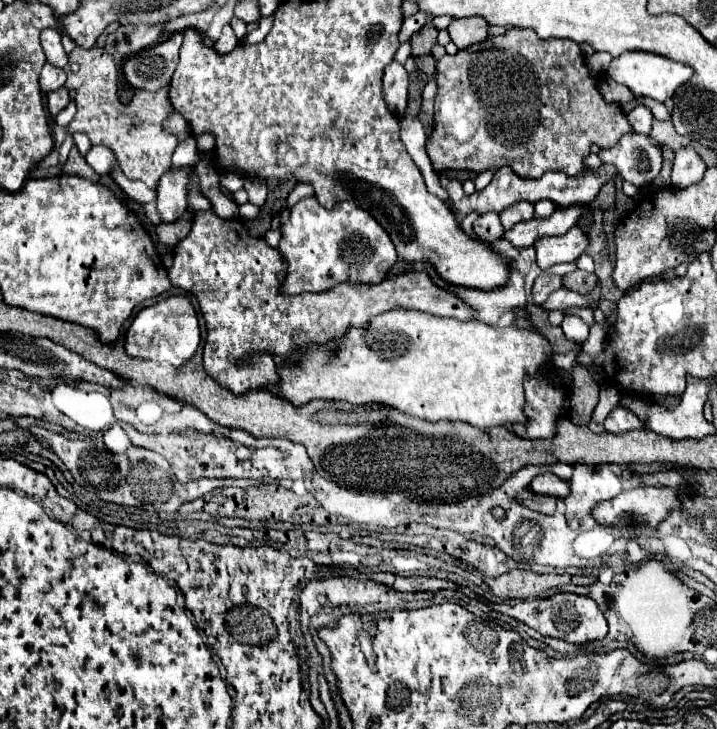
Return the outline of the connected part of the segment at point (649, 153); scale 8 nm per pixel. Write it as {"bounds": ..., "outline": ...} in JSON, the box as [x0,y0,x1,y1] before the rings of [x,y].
{"bounds":[599,132,661,186],"outline":[[[629,132],[613,148],[599,152],[605,164],[613,164],[619,176],[635,186],[653,182],[661,170],[661,146],[653,142],[651,136],[639,136],[639,132]]]}

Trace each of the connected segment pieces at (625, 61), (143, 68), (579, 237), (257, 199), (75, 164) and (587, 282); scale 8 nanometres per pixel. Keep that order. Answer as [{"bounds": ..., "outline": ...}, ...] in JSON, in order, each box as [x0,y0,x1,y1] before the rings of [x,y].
[{"bounds":[607,52,693,102],"outline":[[[625,52],[611,60],[607,76],[611,76],[619,84],[625,84],[635,96],[647,96],[657,102],[665,102],[681,84],[685,84],[685,80],[689,80],[689,76],[693,76],[693,68],[651,52]]]},{"bounds":[123,34,183,92],"outline":[[[171,34],[163,42],[127,58],[123,64],[123,72],[129,84],[133,88],[149,92],[157,92],[169,86],[171,76],[179,62],[181,40],[183,40],[181,34]]]},{"bounds":[537,226,589,270],"outline":[[[577,226],[561,236],[543,236],[537,240],[537,264],[541,270],[551,268],[559,262],[575,262],[581,254],[587,252],[589,236]]]},{"bounds":[245,180,267,206],"outline":[[[245,180],[245,190],[249,194],[249,202],[263,206],[265,198],[267,198],[267,186],[261,180]]]},{"bounds":[63,150,99,184],"outline":[[[71,150],[69,164],[71,166],[63,166],[63,174],[67,174],[67,176],[83,176],[83,178],[99,184],[99,176],[89,168],[89,164],[85,162],[85,158],[77,150]]]},{"bounds":[563,270,597,294],"outline":[[[575,270],[575,272],[567,274],[567,276],[563,276],[563,284],[569,290],[575,290],[579,294],[587,294],[597,284],[597,276],[589,274],[585,270]]]}]

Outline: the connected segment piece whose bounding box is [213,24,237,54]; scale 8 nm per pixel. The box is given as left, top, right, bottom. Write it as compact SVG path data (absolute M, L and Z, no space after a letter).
M227 24L227 26L223 28L223 32L221 32L221 36L219 36L219 40L215 42L215 46L213 46L213 48L215 48L217 52L225 54L225 52L231 52L235 46L237 46L237 38L235 38L235 34L233 34L231 26Z

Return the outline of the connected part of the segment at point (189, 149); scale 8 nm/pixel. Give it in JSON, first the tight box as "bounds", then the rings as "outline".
{"bounds":[172,136,199,168],"outline":[[[192,136],[179,143],[172,156],[172,164],[176,168],[194,165],[199,160],[199,150]]]}

